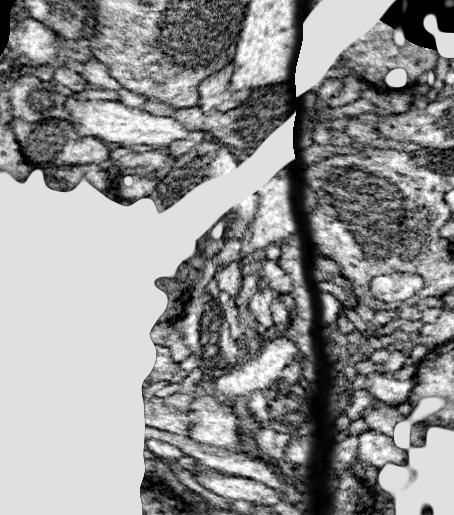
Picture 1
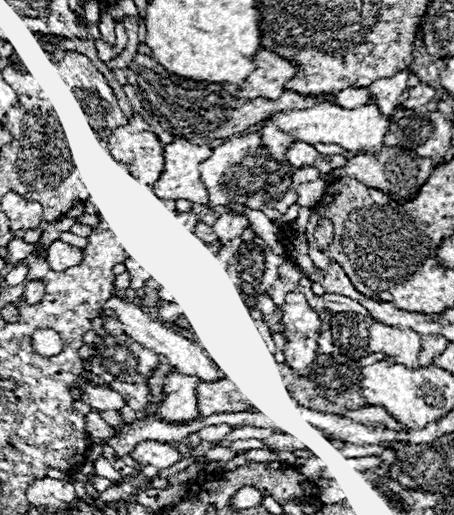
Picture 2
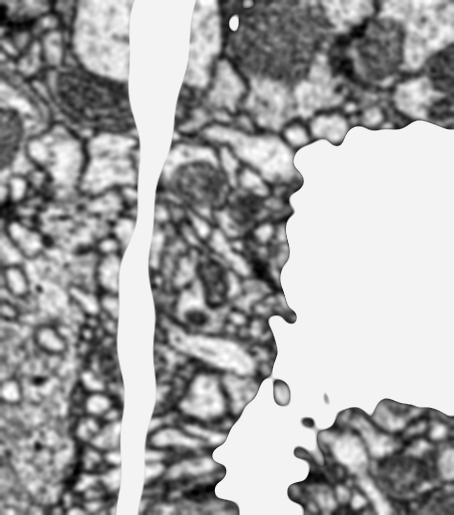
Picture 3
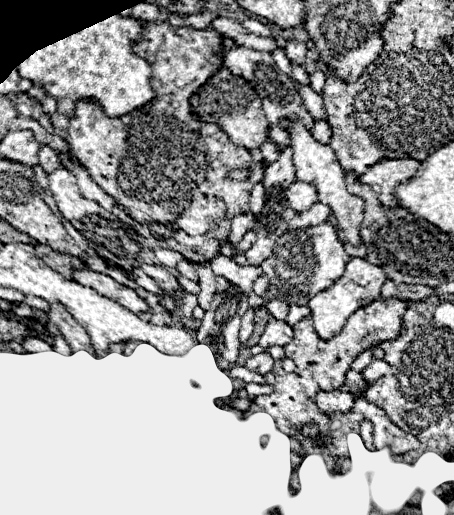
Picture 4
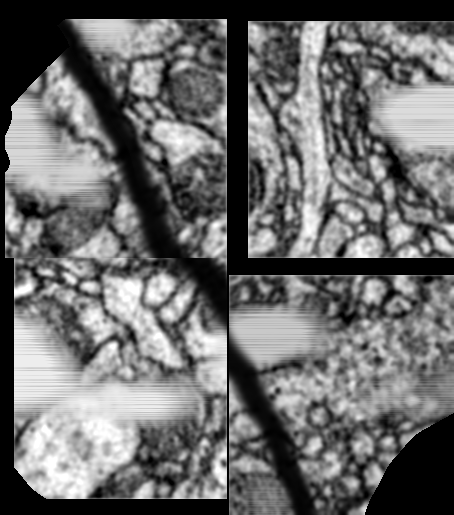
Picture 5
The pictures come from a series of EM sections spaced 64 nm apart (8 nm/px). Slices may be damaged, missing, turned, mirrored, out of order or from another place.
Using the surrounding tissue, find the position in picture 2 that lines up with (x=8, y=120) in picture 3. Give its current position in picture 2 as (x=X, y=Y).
(x=92, y=104)

